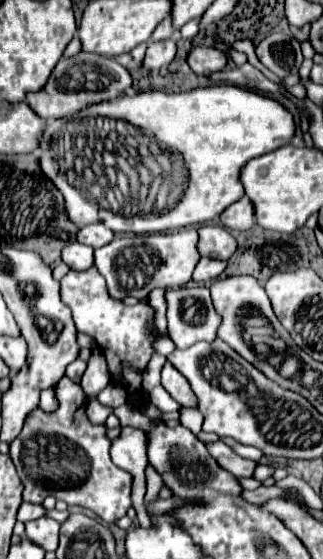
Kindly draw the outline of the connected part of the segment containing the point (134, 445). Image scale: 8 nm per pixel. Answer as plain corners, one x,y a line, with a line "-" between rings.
122,427
120,437
112,441
110,455
118,467
126,469
134,477
132,507
136,509
136,519
144,523
142,526
147,526
149,522
151,524
146,505
144,505
144,493
146,493
144,471
148,465
148,461
146,461
146,435
142,435
142,431
138,431
138,429

